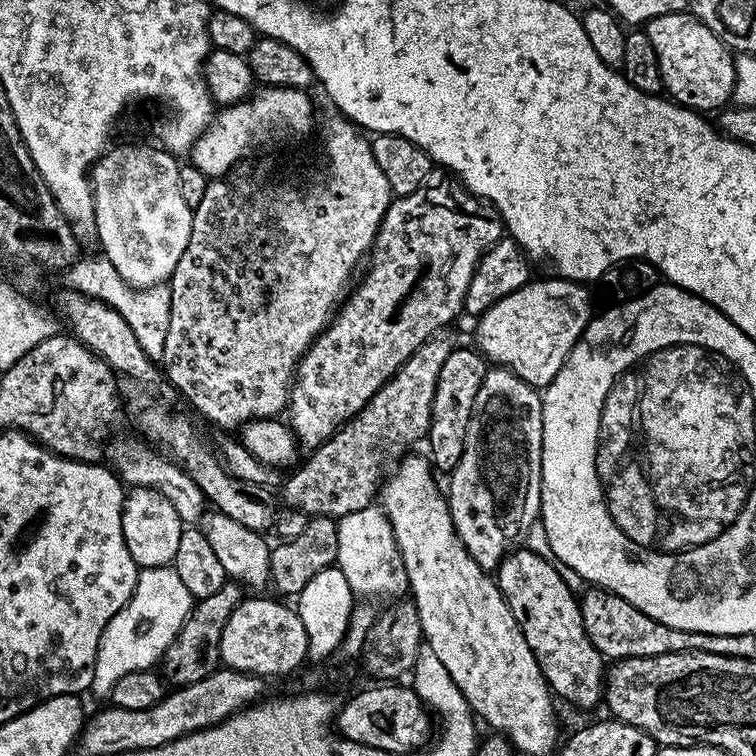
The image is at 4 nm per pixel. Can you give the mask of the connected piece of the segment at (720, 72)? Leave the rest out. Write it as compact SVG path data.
M691 11L655 17L647 22L646 31L654 46L654 54L658 54L664 92L675 103L701 114L712 114L708 112L715 113L732 100L736 81L736 56L727 44L722 43L718 34L714 34L714 30L707 28Z

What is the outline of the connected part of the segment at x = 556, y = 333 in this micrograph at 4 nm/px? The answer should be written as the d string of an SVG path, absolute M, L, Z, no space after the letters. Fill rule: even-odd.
M529 279L526 286L514 290L502 302L494 302L475 321L479 351L493 365L508 367L522 382L537 390L547 388L554 374L562 370L570 350L580 341L594 315L592 300L583 283L551 279Z

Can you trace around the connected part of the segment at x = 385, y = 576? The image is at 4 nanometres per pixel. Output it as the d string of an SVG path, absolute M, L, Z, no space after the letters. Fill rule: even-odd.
M370 503L362 510L354 510L354 514L346 514L336 520L336 529L338 554L335 565L346 576L356 598L365 596L368 600L392 602L409 591L406 566L383 508Z

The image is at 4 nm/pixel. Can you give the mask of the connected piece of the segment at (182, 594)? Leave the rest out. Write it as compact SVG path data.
M175 567L139 569L132 597L114 614L99 639L91 693L105 699L123 675L157 665L193 607L194 598L178 578Z

